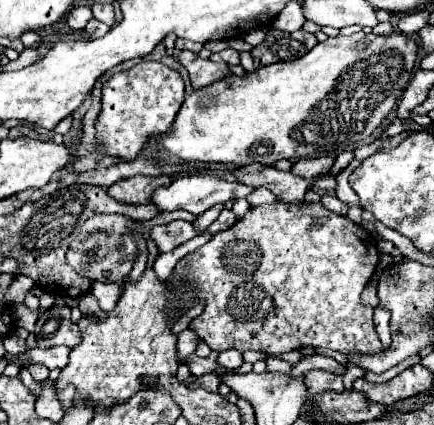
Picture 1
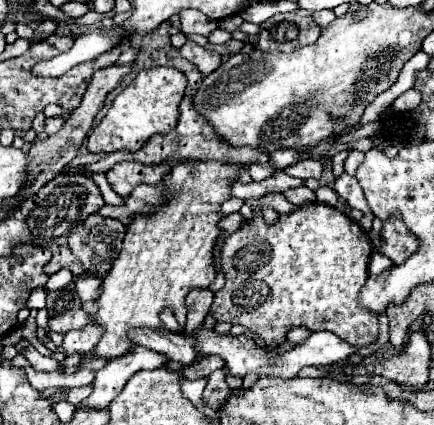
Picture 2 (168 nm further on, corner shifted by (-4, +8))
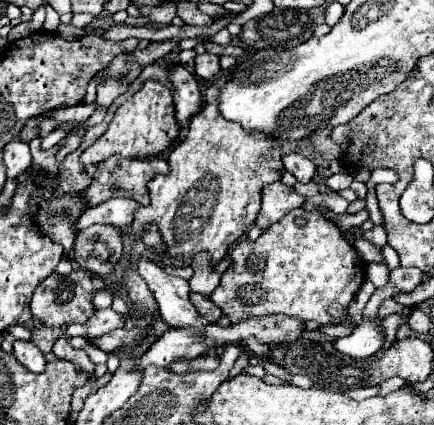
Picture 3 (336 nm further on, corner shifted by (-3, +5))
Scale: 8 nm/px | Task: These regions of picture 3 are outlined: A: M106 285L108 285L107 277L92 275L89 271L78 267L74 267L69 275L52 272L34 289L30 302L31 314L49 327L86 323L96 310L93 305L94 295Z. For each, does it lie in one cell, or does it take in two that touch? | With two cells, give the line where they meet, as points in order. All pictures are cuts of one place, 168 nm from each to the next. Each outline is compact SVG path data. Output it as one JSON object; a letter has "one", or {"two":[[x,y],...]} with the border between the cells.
{"A":"one"}

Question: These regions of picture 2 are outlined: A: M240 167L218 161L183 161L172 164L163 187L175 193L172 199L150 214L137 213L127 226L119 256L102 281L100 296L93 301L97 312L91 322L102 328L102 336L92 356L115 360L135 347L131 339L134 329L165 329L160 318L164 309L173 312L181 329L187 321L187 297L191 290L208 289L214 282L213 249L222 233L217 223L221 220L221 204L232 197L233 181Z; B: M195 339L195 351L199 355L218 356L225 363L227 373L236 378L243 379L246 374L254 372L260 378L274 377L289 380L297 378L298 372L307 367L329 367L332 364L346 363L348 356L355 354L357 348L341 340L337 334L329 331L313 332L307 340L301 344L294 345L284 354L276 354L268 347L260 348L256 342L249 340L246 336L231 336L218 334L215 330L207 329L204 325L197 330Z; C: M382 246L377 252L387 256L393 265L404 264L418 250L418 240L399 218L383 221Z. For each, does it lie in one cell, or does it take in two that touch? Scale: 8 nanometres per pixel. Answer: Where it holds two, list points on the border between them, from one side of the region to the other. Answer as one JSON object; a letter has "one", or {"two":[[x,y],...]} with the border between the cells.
{"A":"one","B":"one","C":"one"}

